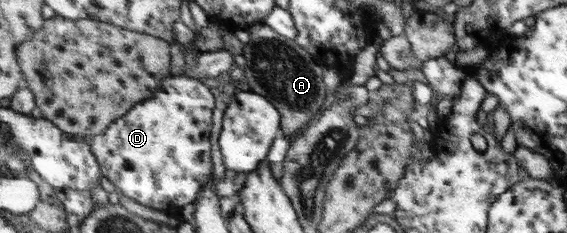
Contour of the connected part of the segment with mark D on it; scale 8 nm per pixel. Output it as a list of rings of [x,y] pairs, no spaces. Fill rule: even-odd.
[[[169,76],[154,98],[135,106],[129,114],[110,125],[105,134],[92,137],[92,148],[100,161],[104,175],[121,189],[122,194],[143,206],[166,211],[173,207],[185,208],[200,199],[200,195],[213,177],[213,109],[217,99],[213,91],[191,76]]]

